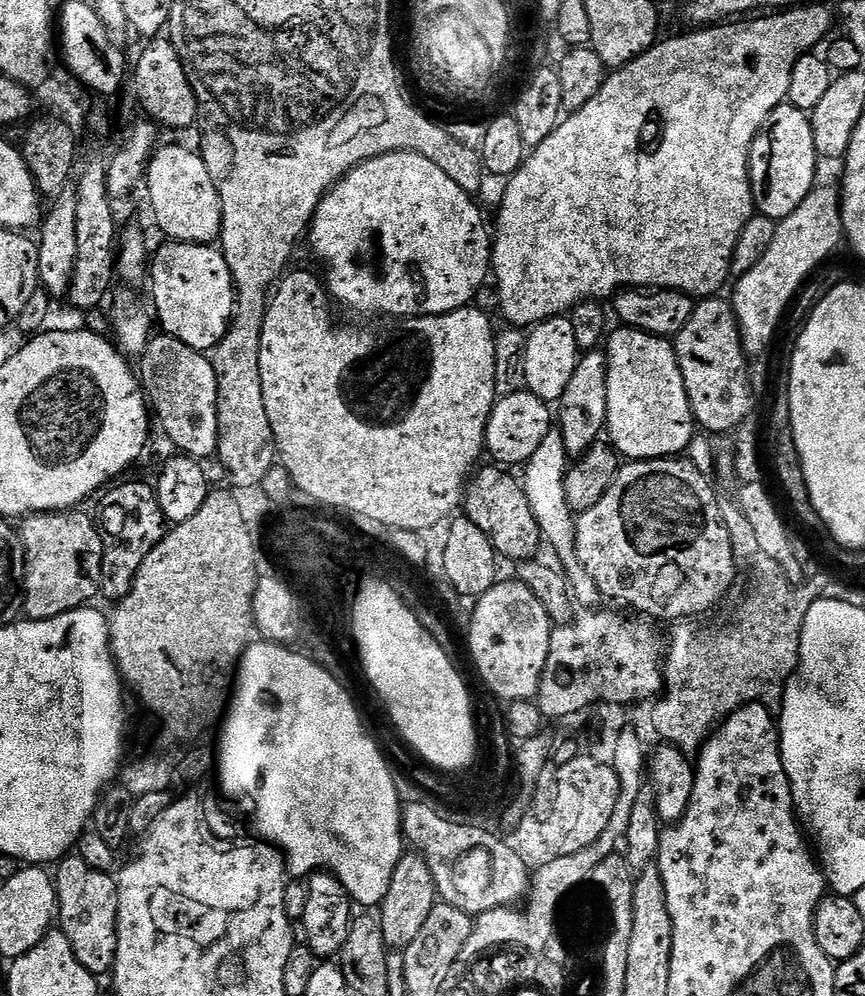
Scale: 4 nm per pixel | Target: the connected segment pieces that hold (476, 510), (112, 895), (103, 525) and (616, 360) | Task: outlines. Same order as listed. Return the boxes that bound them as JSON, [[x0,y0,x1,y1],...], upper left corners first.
[[462,467,542,562],[54,854,118,978],[94,483,166,602],[606,327,698,460]]

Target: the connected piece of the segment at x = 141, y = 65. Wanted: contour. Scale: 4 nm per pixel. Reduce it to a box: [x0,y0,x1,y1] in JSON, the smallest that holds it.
[135,38,198,128]

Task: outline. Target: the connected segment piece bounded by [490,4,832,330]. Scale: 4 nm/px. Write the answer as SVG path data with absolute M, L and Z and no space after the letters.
M812 4L809 8L797 6L787 10L776 10L771 14L760 14L755 18L744 18L739 22L720 22L715 26L704 26L699 30L692 30L689 36L676 36L668 40L661 39L652 45L650 51L646 51L639 58L632 60L629 64L615 69L604 81L602 90L598 92L590 100L582 106L582 110L569 113L564 119L561 119L560 125L554 130L554 134L550 134L550 138L546 138L546 142L542 142L537 148L531 149L524 158L524 164L519 170L507 181L508 189L504 192L504 197L500 200L500 213L496 216L496 224L494 220L494 239L492 242L492 266L491 275L496 276L496 296L500 299L500 312L508 319L507 323L511 327L521 330L531 329L537 324L541 324L544 320L549 320L555 316L563 316L571 313L576 304L584 301L591 301L593 298L615 297L616 293L623 288L651 288L659 290L661 288L669 288L675 292L684 292L693 298L712 298L717 295L716 292L723 286L727 280L730 280L732 271L732 255L734 254L734 246L738 242L738 234L742 234L742 226L746 226L746 222L750 222L750 218L754 214L754 205L752 203L752 177L751 177L751 159L754 151L754 145L757 143L760 129L764 127L766 118L770 118L770 114L779 104L785 103L790 90L790 74L794 74L794 66L803 56L809 55L825 39L827 32L832 26L832 12L824 4Z

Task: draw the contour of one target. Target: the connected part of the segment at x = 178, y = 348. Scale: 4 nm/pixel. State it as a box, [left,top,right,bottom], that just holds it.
[138,335,219,460]

